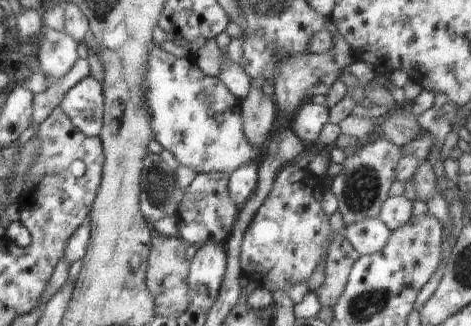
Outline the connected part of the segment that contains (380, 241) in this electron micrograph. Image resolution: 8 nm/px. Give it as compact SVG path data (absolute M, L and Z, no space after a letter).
M367 217L345 225L342 234L360 255L368 255L381 250L382 246L387 244L391 231L379 217Z

